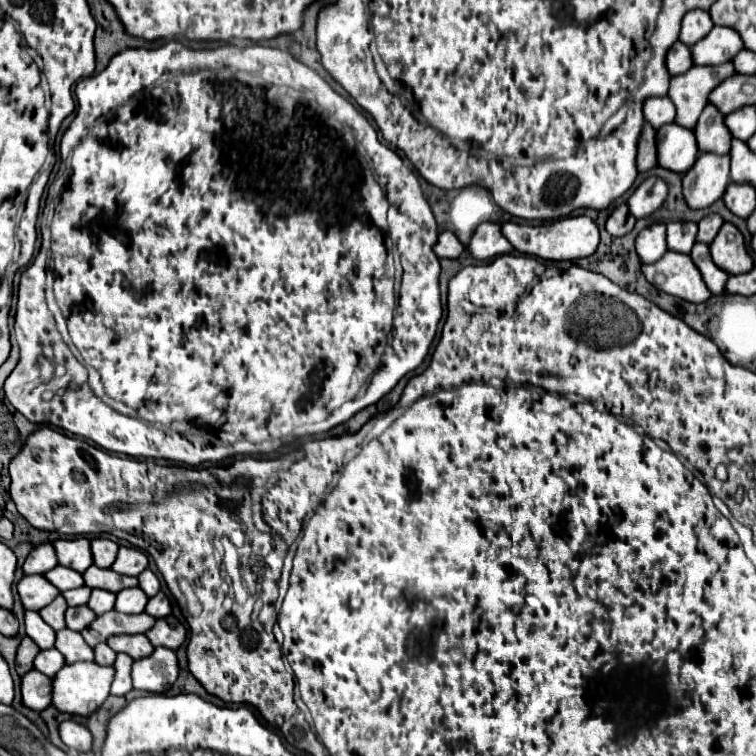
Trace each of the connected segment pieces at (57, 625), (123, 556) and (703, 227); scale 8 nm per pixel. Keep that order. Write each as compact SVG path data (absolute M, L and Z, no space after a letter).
M57 595L53 603L49 603L47 607L43 607L43 609L39 611L39 615L41 615L55 631L61 631L61 629L67 627L67 625L65 625L65 609L67 609L67 607L69 607L69 605L67 605L65 597L63 597L63 595Z
M121 547L117 561L113 563L113 569L121 575L133 575L137 577L143 569L149 567L149 557L145 551L137 547Z
M711 213L707 217L703 217L699 221L699 233L697 233L697 241L701 243L711 243L717 235L717 231L721 229L723 225L723 217L719 213Z

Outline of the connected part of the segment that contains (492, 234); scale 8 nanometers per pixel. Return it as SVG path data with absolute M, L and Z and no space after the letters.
M481 223L471 237L469 253L475 259L491 259L497 255L513 253L513 245L503 237L499 223Z

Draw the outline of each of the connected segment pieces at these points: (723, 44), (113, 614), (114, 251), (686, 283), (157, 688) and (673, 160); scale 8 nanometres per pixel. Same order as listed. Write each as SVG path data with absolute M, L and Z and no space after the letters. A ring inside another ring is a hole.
M713 27L705 39L691 47L695 65L721 65L731 61L743 49L743 41L735 29Z
M109 611L99 615L87 629L81 631L85 641L95 647L99 643L105 643L113 635L133 635L133 633L147 633L155 625L155 617L149 613L139 615L127 615L119 611Z
M273 39L261 41L257 45L255 43L255 46L250 45L244 49L237 49L235 45L219 45L215 49L189 49L181 41L167 41L157 49L145 49L145 47L125 49L109 61L105 71L81 79L77 83L75 87L79 103L77 115L71 121L69 129L64 132L60 143L60 157L67 159L71 155L71 175L67 177L65 183L59 183L61 187L55 187L55 199L53 199L55 203L55 215L51 221L51 261L55 271L53 293L67 321L71 341L79 349L85 363L101 373L105 389L89 389L87 371L83 369L83 365L81 367L77 365L79 361L63 343L55 327L55 319L45 303L45 271L43 273L25 271L19 283L19 301L15 315L15 337L21 347L21 359L5 381L5 395L9 403L19 413L23 413L31 423L43 423L43 425L49 423L67 429L73 435L91 439L95 445L111 453L199 465L203 461L221 461L233 455L277 451L281 446L288 444L290 439L297 437L297 429L307 425L318 423L318 434L326 433L332 427L346 422L351 415L365 409L367 405L377 403L407 373L415 371L423 363L435 339L437 323L443 313L441 291L439 291L441 265L437 255L433 253L433 245L437 243L439 235L437 221L433 217L429 203L421 193L414 170L385 145L381 145L376 129L369 125L362 111L349 99L337 95L323 77L319 77L313 69L303 65L303 61L297 61L297 57L289 53L289 49L271 47L271 41ZM165 73L171 73L169 85L155 87L159 77ZM389 237L393 247L387 245ZM399 266L402 267L403 274L399 303L395 303L393 275L395 267L398 269ZM45 335L53 345L55 367L63 365L63 375L59 377L69 377L67 389L57 389L51 401L41 399L45 385L39 379L39 363L37 363L37 353L41 353L43 349L41 339ZM365 385L367 393L359 397ZM126 405L143 407L147 419L138 416L138 410Z
M667 251L657 263L641 267L647 281L657 289L691 303L703 303L711 297L697 265L689 255Z
M157 647L153 655L133 663L133 687L149 693L165 693L179 675L179 661L173 649Z
M677 123L663 125L657 131L657 155L659 165L685 173L699 157L699 147L693 129L681 127Z

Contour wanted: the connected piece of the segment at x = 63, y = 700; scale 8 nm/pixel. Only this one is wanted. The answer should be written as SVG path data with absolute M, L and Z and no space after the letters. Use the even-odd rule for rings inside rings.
M73 663L73 665L65 665L55 675L55 679L53 679L53 705L59 711L63 711L63 713L89 717L111 695L113 677L115 677L115 669L113 667L101 667L97 663Z

